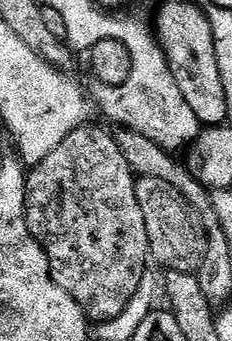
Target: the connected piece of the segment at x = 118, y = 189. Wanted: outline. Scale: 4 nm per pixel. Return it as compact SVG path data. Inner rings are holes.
M83 126L72 130L72 134L68 134L68 138L64 138L64 142L60 142L56 146L56 150L52 150L52 154L48 154L48 158L44 158L44 162L35 164L29 169L26 177L26 221L32 238L36 238L36 242L48 258L48 266L56 286L60 286L60 290L64 290L68 294L72 294L72 298L76 298L87 321L101 322L124 314L124 306L128 306L128 302L132 302L132 294L136 294L136 290L140 290L140 282L148 274L146 260L148 261L150 256L150 243L148 242L148 226L144 226L144 214L140 211L140 202L136 202L134 171L124 159L124 153L121 152L120 146L116 146L113 135L109 131L106 133L102 128L90 127Z

